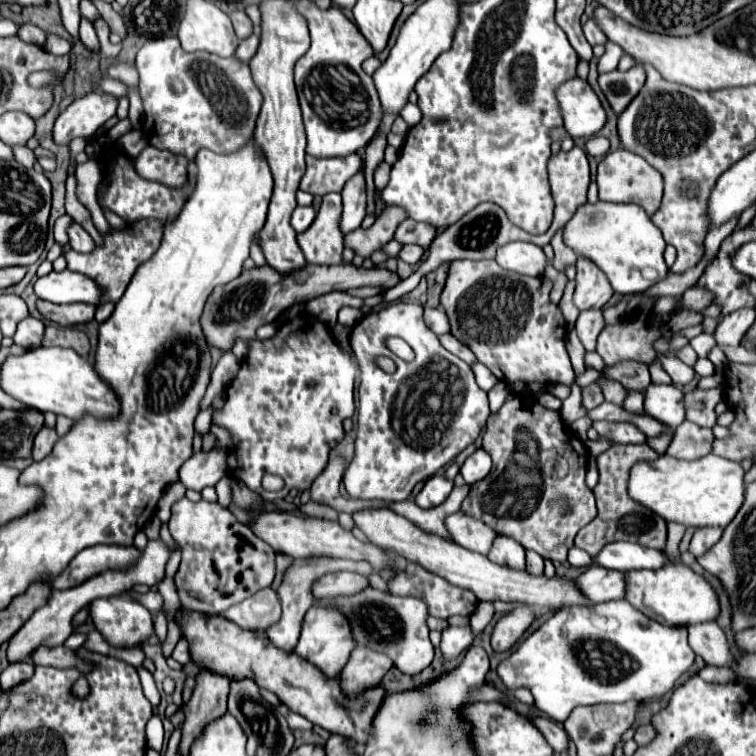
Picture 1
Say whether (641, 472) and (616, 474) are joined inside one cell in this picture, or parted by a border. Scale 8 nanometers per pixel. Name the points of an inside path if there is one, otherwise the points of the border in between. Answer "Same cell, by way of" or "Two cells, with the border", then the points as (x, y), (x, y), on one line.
Two cells, with the border (660, 455), (655, 461), (640, 461), (631, 466), (630, 474), (628, 475), (627, 492), (630, 494), (631, 500), (635, 501)

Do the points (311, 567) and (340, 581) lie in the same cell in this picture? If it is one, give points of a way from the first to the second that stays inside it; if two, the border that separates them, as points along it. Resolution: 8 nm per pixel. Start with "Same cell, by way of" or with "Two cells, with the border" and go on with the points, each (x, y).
Two cells, with the border (318, 601), (312, 593), (312, 585), (322, 575), (338, 571), (351, 571), (362, 574), (367, 578)

